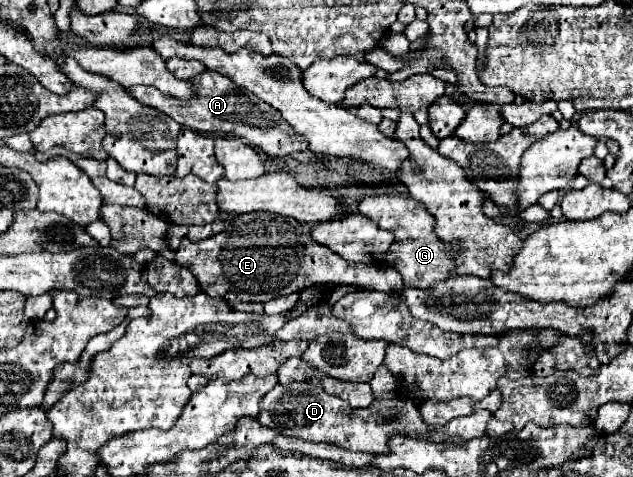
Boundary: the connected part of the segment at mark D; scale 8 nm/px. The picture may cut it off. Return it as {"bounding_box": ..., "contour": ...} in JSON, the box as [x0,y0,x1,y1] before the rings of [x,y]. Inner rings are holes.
{"bounding_box":[259,382,491,454],"contour":[[[307,382],[277,384],[261,402],[259,422],[271,430],[277,430],[283,436],[303,438],[309,442],[327,442],[353,452],[371,452],[371,454],[389,454],[389,438],[395,434],[407,438],[425,438],[431,442],[445,442],[451,438],[471,440],[487,436],[487,424],[491,420],[489,410],[477,410],[469,416],[453,418],[445,426],[427,424],[417,406],[407,400],[373,400],[367,408],[351,408],[345,400],[327,394],[319,386]]]}

